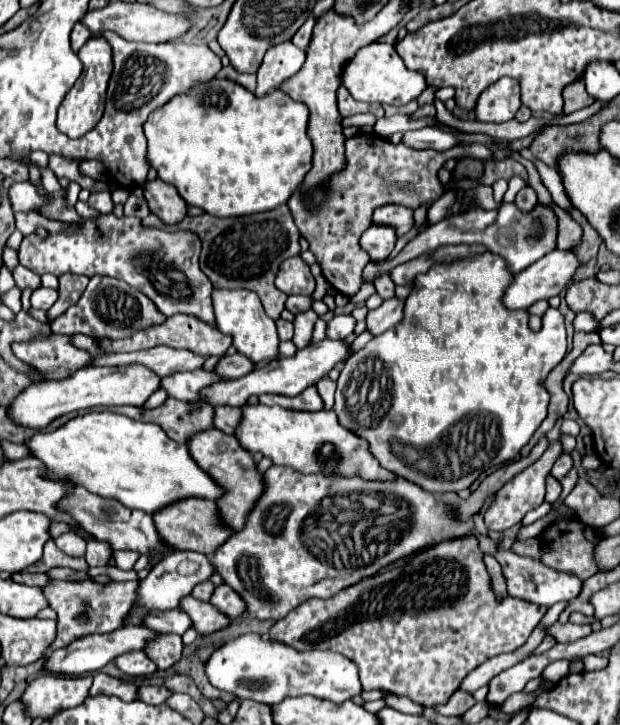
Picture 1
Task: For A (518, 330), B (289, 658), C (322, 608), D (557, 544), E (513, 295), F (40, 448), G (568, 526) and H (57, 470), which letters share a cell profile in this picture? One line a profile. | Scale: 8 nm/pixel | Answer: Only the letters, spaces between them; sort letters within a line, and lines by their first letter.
A
B
C
D G
E
F H

